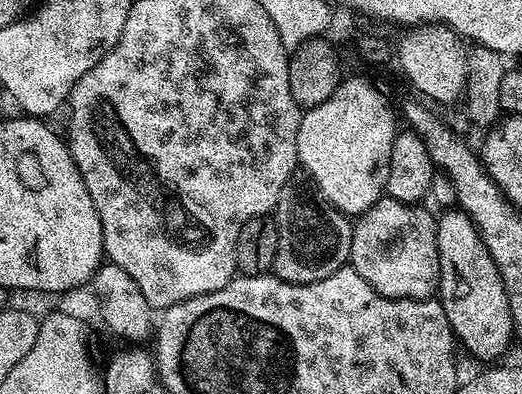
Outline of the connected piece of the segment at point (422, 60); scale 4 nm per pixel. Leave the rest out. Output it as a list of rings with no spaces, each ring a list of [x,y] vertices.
[[[420,23],[407,30],[408,34],[400,41],[400,46],[395,46],[394,57],[400,60],[400,69],[408,76],[408,81],[424,97],[432,101],[441,101],[448,105],[451,101],[458,102],[465,96],[465,85],[467,83],[467,55],[468,49],[459,33],[443,23]]]

